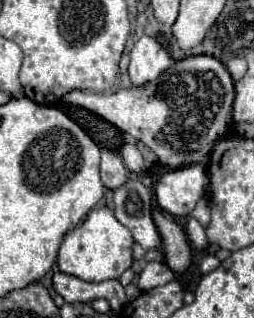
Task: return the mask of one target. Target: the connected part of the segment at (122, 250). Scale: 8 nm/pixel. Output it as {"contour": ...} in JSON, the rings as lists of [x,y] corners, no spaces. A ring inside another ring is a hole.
{"contour":[[[94,208],[88,218],[70,230],[58,252],[58,266],[64,274],[78,276],[86,282],[104,282],[112,278],[120,278],[132,266],[132,234],[126,226],[122,226],[110,208]]]}

